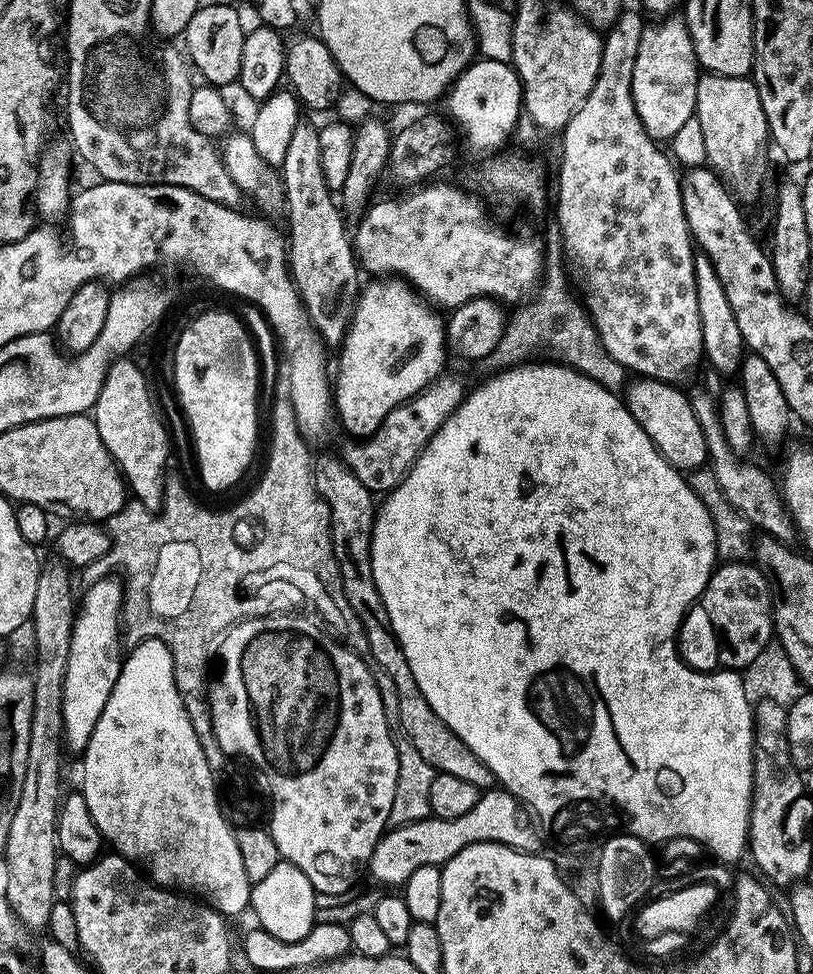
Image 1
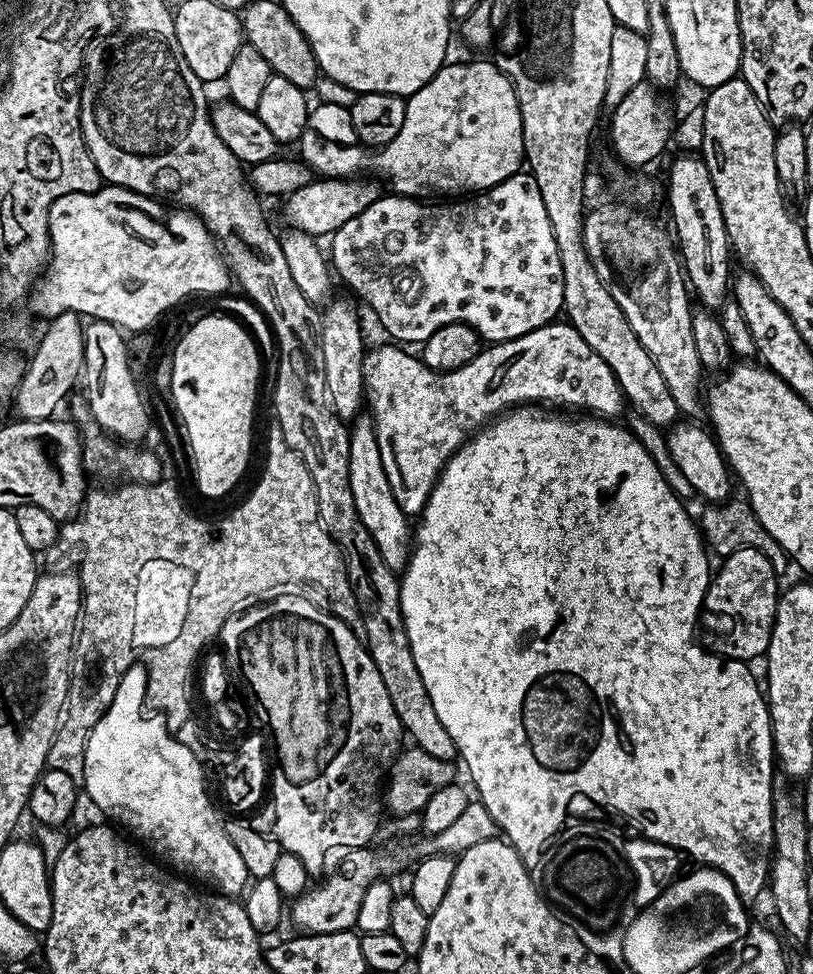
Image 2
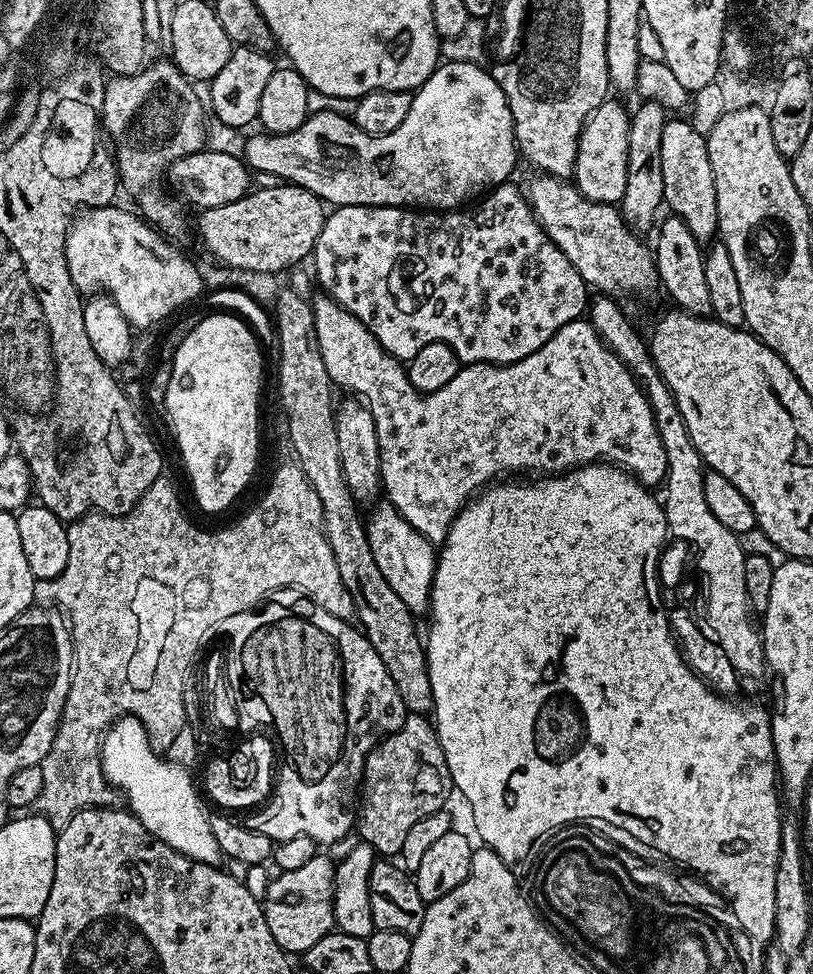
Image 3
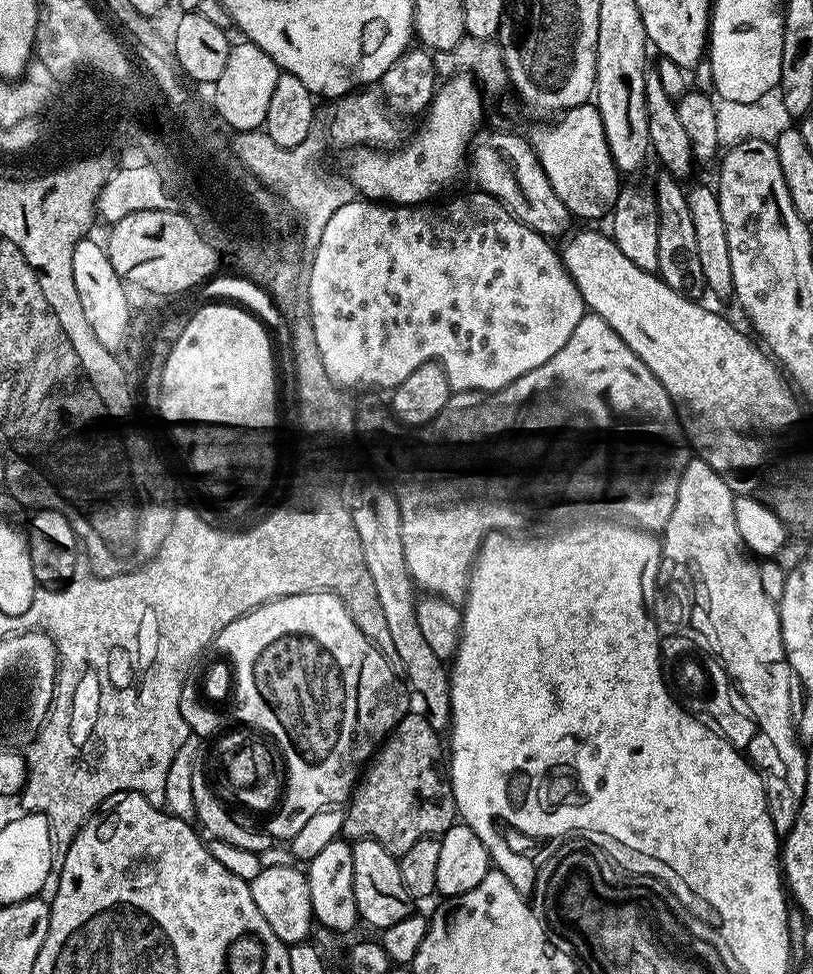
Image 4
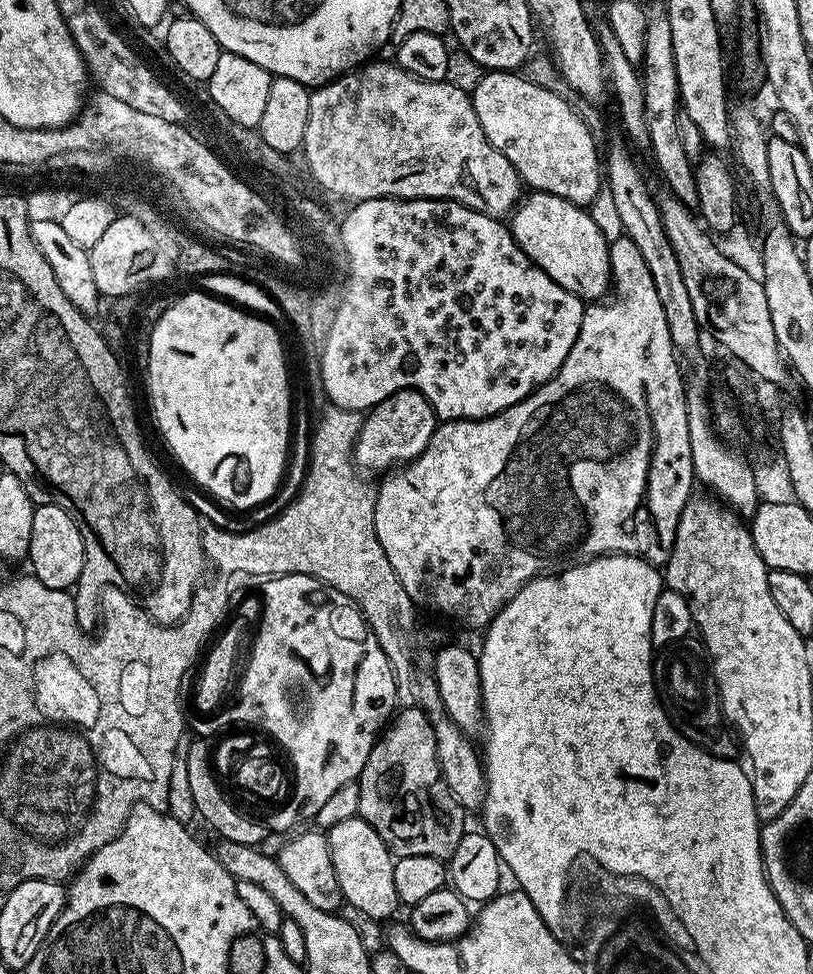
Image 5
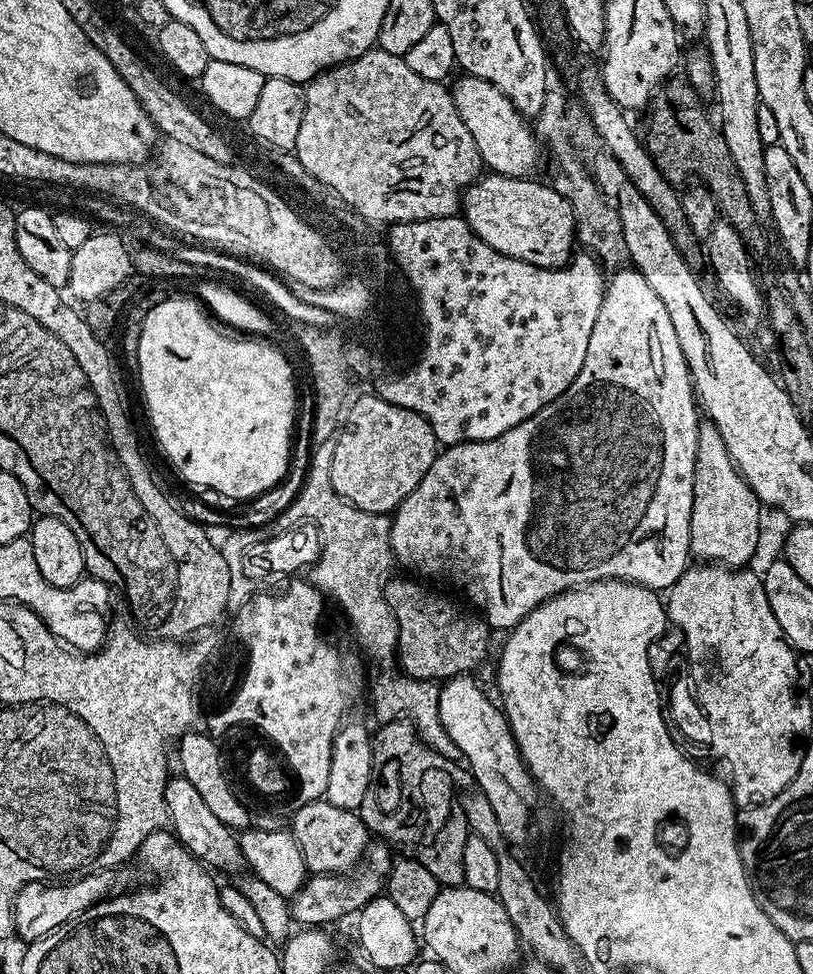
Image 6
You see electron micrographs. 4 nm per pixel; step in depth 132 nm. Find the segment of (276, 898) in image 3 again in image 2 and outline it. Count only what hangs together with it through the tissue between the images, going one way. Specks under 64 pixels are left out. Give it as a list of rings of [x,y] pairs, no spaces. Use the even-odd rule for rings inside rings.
[[[375,847],[349,848],[339,857],[340,865],[329,880],[321,879],[320,885],[309,887],[295,897],[290,904],[290,920],[297,924],[304,934],[334,934],[356,928],[358,906],[362,897],[375,880],[391,877],[396,868],[396,856],[392,852],[375,852]]]

